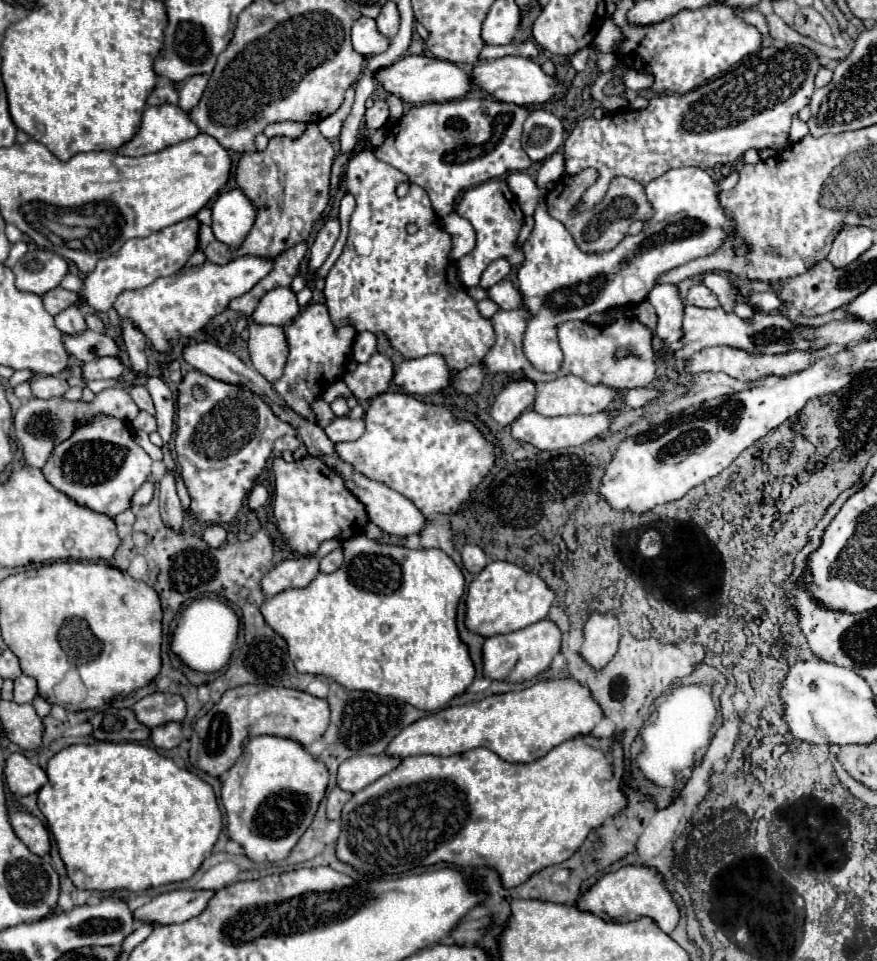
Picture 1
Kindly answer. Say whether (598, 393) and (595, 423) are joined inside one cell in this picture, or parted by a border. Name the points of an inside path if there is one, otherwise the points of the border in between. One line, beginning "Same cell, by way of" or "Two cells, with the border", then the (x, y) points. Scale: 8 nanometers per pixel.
Two cells, with the border (531, 409), (539, 412), (542, 416), (549, 417), (590, 415), (608, 409)

